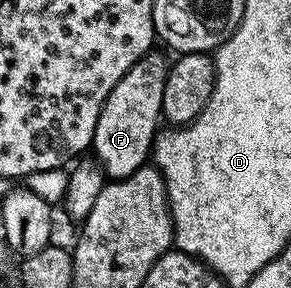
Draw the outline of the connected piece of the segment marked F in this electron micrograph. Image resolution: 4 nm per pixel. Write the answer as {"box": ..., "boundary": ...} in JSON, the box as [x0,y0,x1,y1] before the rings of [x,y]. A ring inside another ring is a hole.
{"box":[91,51,168,181],"boundary":[[[150,51],[141,56],[139,63],[135,63],[135,67],[131,67],[131,71],[127,71],[127,75],[123,75],[123,79],[119,79],[119,83],[115,83],[111,95],[107,95],[107,99],[99,111],[99,123],[95,123],[95,135],[91,146],[92,156],[105,172],[106,178],[115,181],[127,179],[127,175],[135,175],[135,171],[139,171],[150,160],[153,139],[159,132],[157,121],[162,120],[163,83],[168,74],[167,61],[164,61],[157,51]]]}

